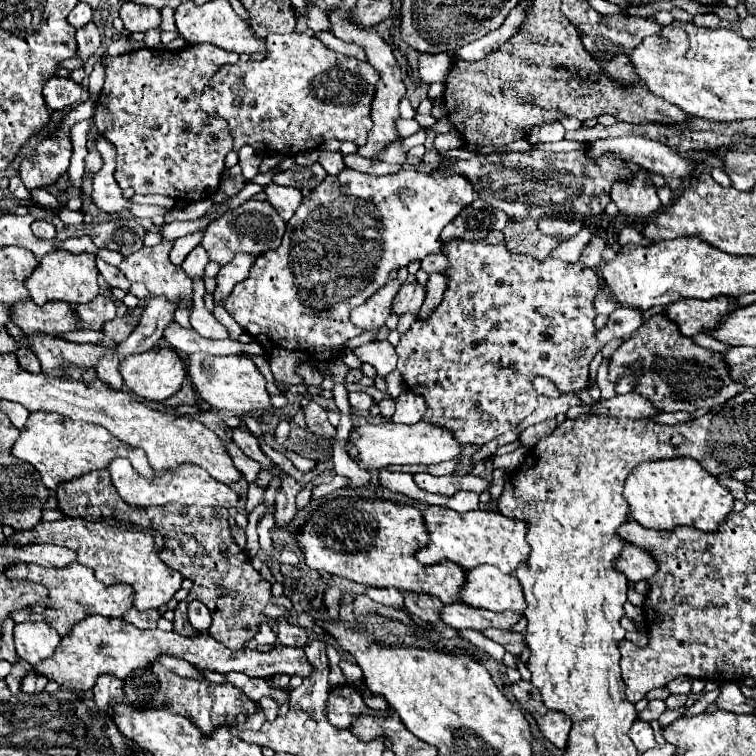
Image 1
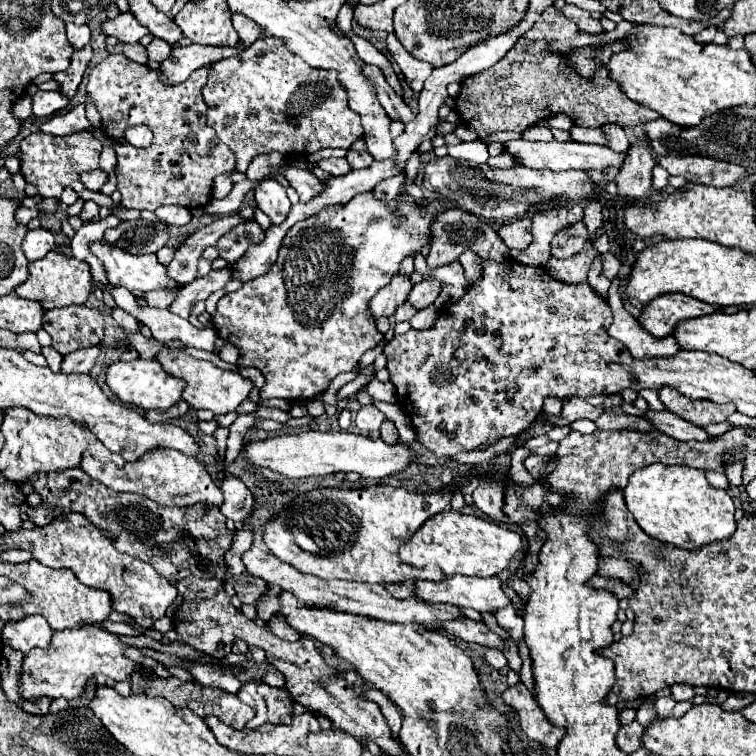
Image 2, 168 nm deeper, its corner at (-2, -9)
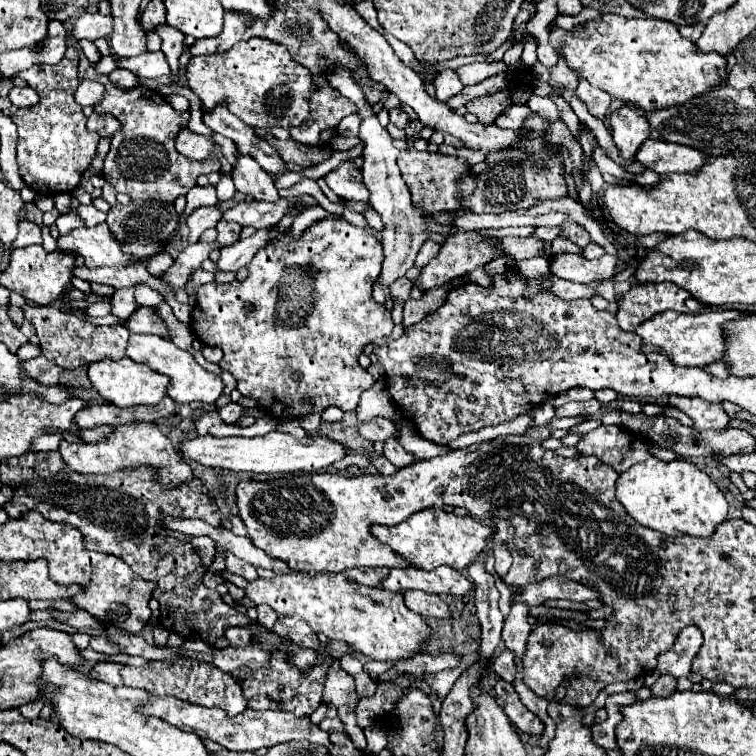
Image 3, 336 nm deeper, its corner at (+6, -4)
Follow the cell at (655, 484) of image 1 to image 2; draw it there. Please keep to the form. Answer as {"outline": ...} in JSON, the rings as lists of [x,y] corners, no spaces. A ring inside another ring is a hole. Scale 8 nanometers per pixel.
{"outline":[[[650,464],[636,470],[622,490],[624,502],[638,526],[656,540],[696,550],[716,540],[726,540],[736,530],[734,502],[726,490],[708,484],[702,470],[690,466]]]}

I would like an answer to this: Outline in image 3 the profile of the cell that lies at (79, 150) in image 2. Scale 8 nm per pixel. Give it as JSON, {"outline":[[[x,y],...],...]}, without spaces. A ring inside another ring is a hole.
{"outline":[[[64,57],[56,65],[34,65],[20,71],[16,77],[24,79],[40,95],[40,103],[36,107],[18,109],[12,117],[12,121],[18,125],[16,159],[20,177],[38,195],[70,193],[80,185],[82,173],[90,167],[100,139],[96,133],[86,131],[86,115],[74,101],[74,91],[80,83],[78,64]]]}

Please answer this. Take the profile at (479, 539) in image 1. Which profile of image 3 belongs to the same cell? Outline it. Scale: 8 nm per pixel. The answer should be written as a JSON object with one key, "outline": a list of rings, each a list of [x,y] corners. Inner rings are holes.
{"outline":[[[438,507],[422,509],[396,527],[384,527],[384,525],[372,527],[372,535],[378,541],[388,543],[398,555],[406,557],[414,567],[428,571],[440,565],[450,565],[456,571],[468,569],[468,565],[472,565],[486,551],[486,541],[488,537],[492,537],[492,533],[494,533],[492,527],[484,525],[482,521],[476,521],[468,515],[458,517]]]}

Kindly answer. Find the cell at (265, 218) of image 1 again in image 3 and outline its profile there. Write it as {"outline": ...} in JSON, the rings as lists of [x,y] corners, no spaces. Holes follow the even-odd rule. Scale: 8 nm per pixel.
{"outline":[[[218,221],[216,225],[216,231],[218,231],[218,237],[216,237],[216,243],[218,247],[226,247],[226,245],[232,245],[234,241],[240,239],[240,231],[242,227],[238,223],[228,223],[228,221]]]}

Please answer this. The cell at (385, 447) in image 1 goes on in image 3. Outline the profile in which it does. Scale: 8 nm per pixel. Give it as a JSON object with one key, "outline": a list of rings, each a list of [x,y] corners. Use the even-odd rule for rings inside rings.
{"outline":[[[270,431],[264,437],[196,437],[182,445],[182,453],[206,467],[220,467],[230,471],[248,471],[248,473],[294,473],[306,471],[316,473],[330,467],[334,461],[346,457],[346,447],[330,437],[308,433],[304,439],[292,435]]]}

